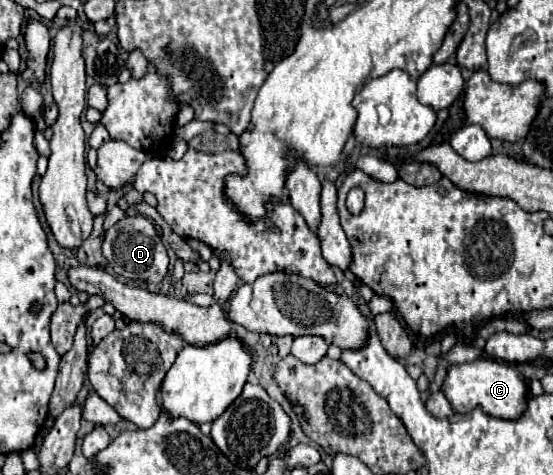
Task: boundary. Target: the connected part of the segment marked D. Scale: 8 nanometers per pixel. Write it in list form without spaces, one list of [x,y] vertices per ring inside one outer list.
[[[126,215],[116,225],[112,225],[108,229],[106,237],[104,237],[102,253],[108,259],[108,263],[112,265],[114,273],[118,273],[122,277],[128,277],[128,279],[160,283],[164,279],[164,275],[168,273],[166,247],[162,245],[162,239],[156,233],[156,229],[150,223],[150,219],[146,219],[142,215],[136,215],[136,217]]]

